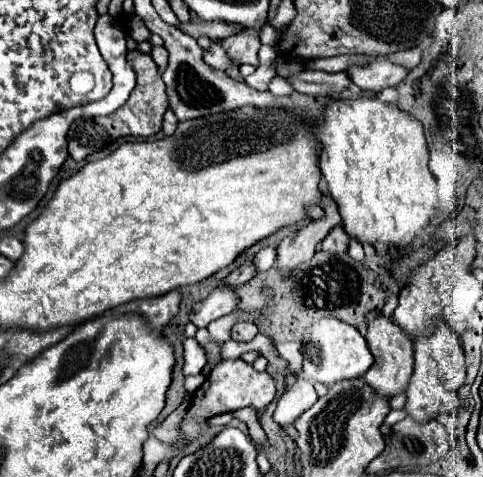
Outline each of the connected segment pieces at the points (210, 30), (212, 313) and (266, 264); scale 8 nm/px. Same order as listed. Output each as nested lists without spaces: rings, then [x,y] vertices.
[[[192,22],[188,24],[180,24],[182,32],[190,34],[190,36],[208,36],[208,38],[228,38],[232,34],[240,32],[240,24],[224,24],[224,22],[206,22],[204,28],[192,28]]]
[[[220,282],[206,300],[198,302],[192,308],[190,322],[194,322],[198,328],[206,328],[212,320],[218,320],[238,308],[238,296],[232,286]]]
[[[266,246],[266,248],[262,248],[258,254],[256,254],[256,268],[258,268],[258,272],[264,272],[264,270],[268,270],[270,266],[272,266],[272,262],[274,262],[274,258],[276,258],[276,248],[272,248],[272,246]]]

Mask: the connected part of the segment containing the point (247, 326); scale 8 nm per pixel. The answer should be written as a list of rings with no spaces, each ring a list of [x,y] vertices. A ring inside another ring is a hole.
[[[240,322],[230,330],[230,336],[236,342],[250,342],[256,334],[258,334],[258,328],[256,324],[250,324],[250,322]]]

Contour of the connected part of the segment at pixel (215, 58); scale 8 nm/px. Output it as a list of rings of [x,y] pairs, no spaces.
[[[212,44],[212,48],[204,50],[204,62],[208,62],[212,68],[218,68],[218,70],[226,70],[228,66],[234,64],[234,62],[226,56],[224,48],[218,46],[218,44]]]

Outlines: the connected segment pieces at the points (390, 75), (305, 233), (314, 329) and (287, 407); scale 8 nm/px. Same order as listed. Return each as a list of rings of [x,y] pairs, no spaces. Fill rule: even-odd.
[[[370,56],[368,66],[348,66],[350,80],[362,90],[380,92],[388,86],[398,86],[408,74],[408,68],[388,60],[386,56]]]
[[[324,194],[326,202],[322,202],[324,216],[318,220],[310,220],[308,224],[294,230],[290,236],[286,236],[278,246],[278,266],[280,270],[294,270],[296,266],[302,266],[312,258],[316,252],[316,246],[324,240],[324,236],[342,222],[336,202]]]
[[[322,318],[312,322],[312,326],[302,336],[302,356],[306,378],[310,382],[322,382],[326,386],[332,386],[340,380],[364,376],[366,370],[374,364],[374,356],[368,350],[366,338],[358,332],[358,328],[338,318]]]
[[[296,376],[296,382],[282,394],[278,400],[276,412],[274,412],[274,422],[278,426],[288,426],[294,424],[314,402],[318,400],[318,394],[310,382],[304,378]]]

